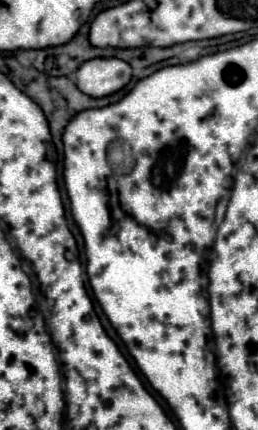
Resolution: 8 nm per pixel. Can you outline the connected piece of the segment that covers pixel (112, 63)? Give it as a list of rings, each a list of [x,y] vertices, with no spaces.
[[[93,58],[75,72],[75,78],[87,96],[103,98],[129,84],[131,66],[119,58]]]

